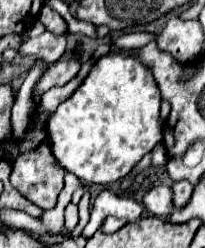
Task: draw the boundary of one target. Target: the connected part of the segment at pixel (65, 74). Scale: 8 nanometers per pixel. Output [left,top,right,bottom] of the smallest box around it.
[32,60,80,96]

